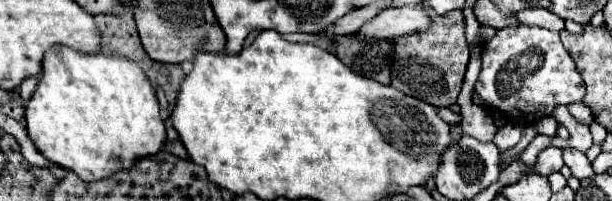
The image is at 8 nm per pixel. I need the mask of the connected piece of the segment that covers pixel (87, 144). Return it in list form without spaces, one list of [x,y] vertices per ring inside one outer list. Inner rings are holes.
[[[64,46],[46,52],[42,80],[26,104],[26,122],[38,152],[86,182],[128,170],[136,160],[160,152],[166,142],[154,88],[138,64],[116,54],[88,56]]]

